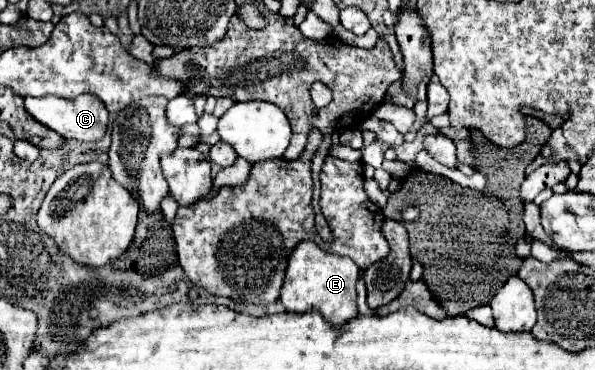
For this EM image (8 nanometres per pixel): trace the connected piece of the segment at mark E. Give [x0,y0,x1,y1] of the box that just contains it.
[280,240,360,326]

